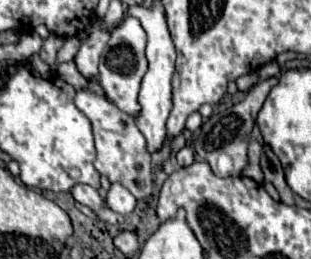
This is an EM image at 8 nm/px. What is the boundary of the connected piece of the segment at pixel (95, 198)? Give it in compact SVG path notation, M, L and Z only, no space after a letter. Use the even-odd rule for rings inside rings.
M76 185L76 187L72 189L72 197L74 197L78 203L90 207L92 211L98 211L98 209L104 205L100 193L98 193L94 187L88 187L88 185Z

